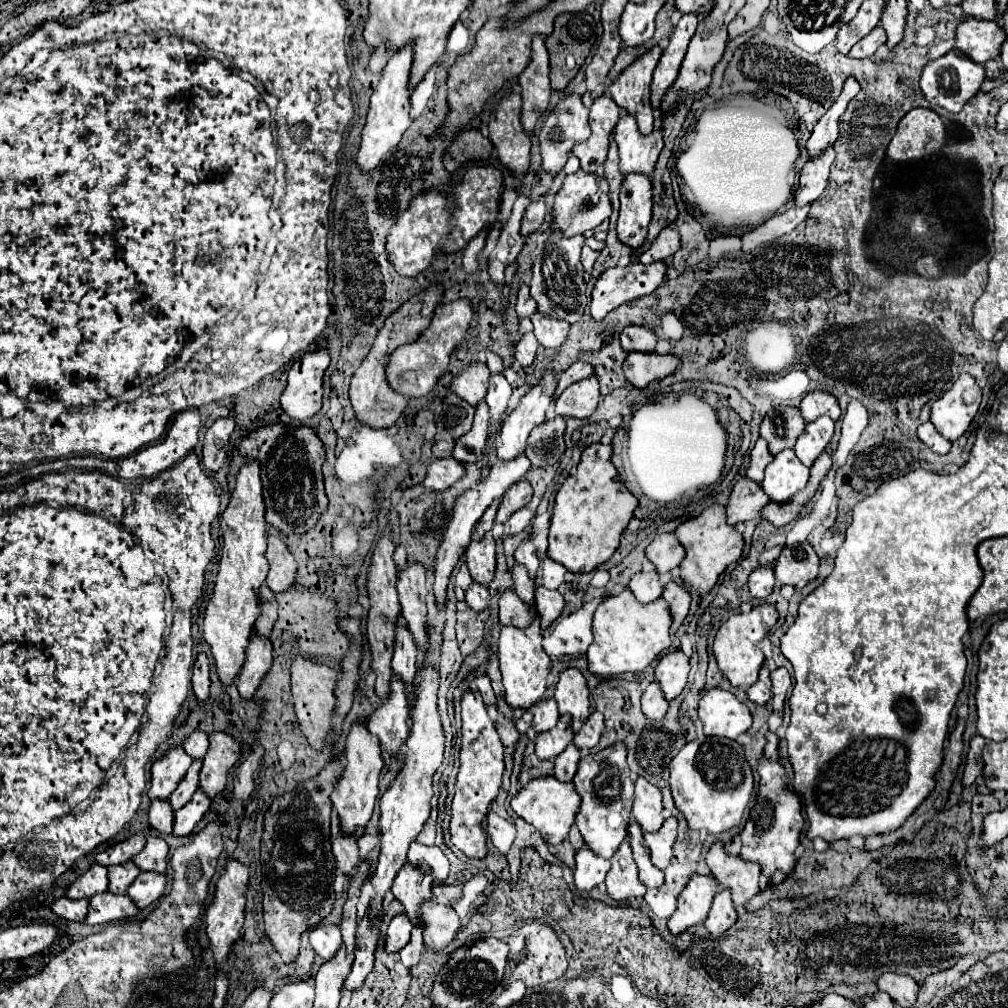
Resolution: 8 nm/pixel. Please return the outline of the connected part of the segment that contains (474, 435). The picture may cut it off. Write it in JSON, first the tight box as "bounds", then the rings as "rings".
{"bounds":[453,402,489,462],"rings":[[[479,402],[479,406],[475,408],[475,418],[473,418],[473,426],[467,434],[463,434],[463,438],[459,438],[459,442],[453,448],[453,456],[459,462],[475,462],[481,458],[485,442],[489,436],[489,410],[487,410],[487,402]]]}

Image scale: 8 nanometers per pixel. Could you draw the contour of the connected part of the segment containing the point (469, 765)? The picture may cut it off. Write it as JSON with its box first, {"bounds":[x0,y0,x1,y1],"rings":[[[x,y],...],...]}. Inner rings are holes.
{"bounds":[449,674,505,858],"rings":[[[481,674],[477,678],[473,678],[469,682],[469,688],[477,690],[483,696],[483,700],[479,698],[479,694],[475,694],[471,690],[465,692],[463,700],[461,700],[463,742],[461,742],[461,752],[459,752],[459,774],[457,774],[457,782],[455,782],[455,796],[453,796],[453,802],[451,802],[449,834],[451,834],[451,842],[465,856],[485,858],[487,846],[485,846],[485,830],[481,828],[481,822],[487,816],[489,804],[497,798],[505,764],[503,764],[503,746],[501,746],[499,734],[497,734],[497,730],[495,730],[495,726],[489,720],[487,710],[485,710],[485,704],[497,702],[489,676]]]}

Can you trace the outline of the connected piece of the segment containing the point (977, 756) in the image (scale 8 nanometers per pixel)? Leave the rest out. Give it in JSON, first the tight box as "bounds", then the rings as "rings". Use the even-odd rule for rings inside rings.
{"bounds":[963,736,985,788],"rings":[[[975,736],[969,744],[969,752],[967,752],[967,762],[965,762],[965,772],[963,772],[963,782],[965,788],[971,786],[979,776],[981,776],[981,750],[985,746],[985,738],[983,736]]]}

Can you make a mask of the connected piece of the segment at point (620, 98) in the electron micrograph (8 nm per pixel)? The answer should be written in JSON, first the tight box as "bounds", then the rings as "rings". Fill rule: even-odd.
{"bounds":[607,46,661,134],"rings":[[[659,46],[649,48],[631,66],[627,66],[607,88],[611,98],[621,108],[625,108],[627,114],[637,118],[639,130],[643,134],[649,134],[653,130],[653,108],[649,102],[649,86],[659,56],[661,56]]]}

